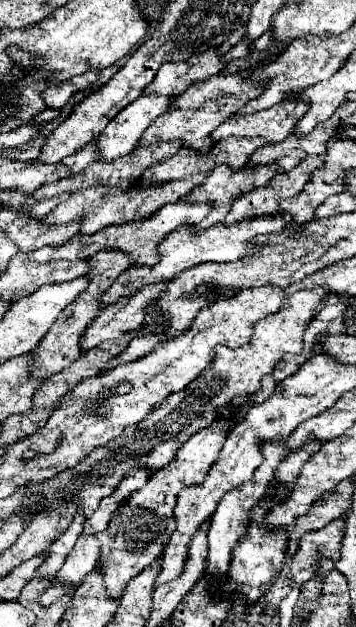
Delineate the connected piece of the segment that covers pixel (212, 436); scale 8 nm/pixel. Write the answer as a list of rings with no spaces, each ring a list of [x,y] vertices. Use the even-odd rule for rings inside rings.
[[[228,421],[212,423],[212,427],[204,428],[192,435],[192,439],[188,439],[188,443],[180,447],[176,459],[172,459],[168,467],[156,471],[142,489],[136,489],[128,499],[124,499],[124,503],[120,503],[120,507],[112,513],[108,527],[100,535],[96,535],[102,555],[102,561],[96,571],[104,575],[104,585],[108,595],[112,595],[112,599],[120,599],[130,579],[140,575],[144,567],[152,565],[156,559],[162,557],[162,551],[168,545],[168,539],[176,527],[174,507],[178,493],[184,487],[196,485],[204,479],[212,463],[216,463],[216,457],[220,453],[220,447],[224,445],[226,435],[228,435]]]

